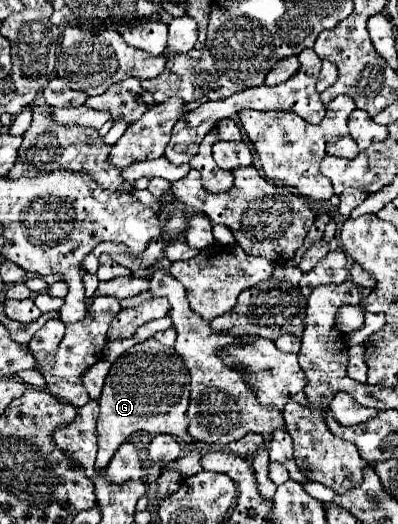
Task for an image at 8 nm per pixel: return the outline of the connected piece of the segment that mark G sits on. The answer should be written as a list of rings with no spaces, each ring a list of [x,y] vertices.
[[[147,339],[127,353],[123,353],[113,365],[105,379],[103,393],[99,397],[99,453],[95,469],[103,471],[113,453],[121,443],[129,439],[131,433],[149,431],[149,433],[169,433],[177,435],[181,441],[191,443],[193,437],[187,433],[187,403],[189,403],[189,371],[183,359],[171,347],[159,345],[155,339]]]

